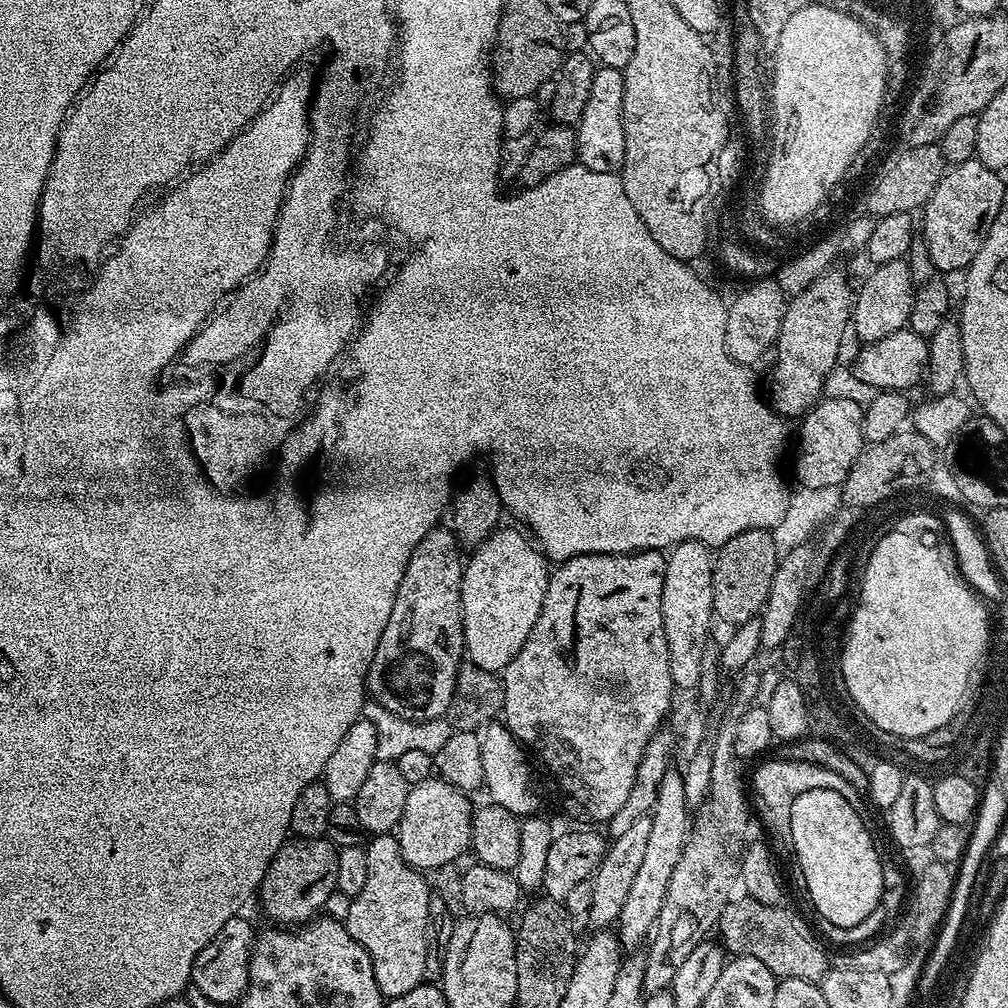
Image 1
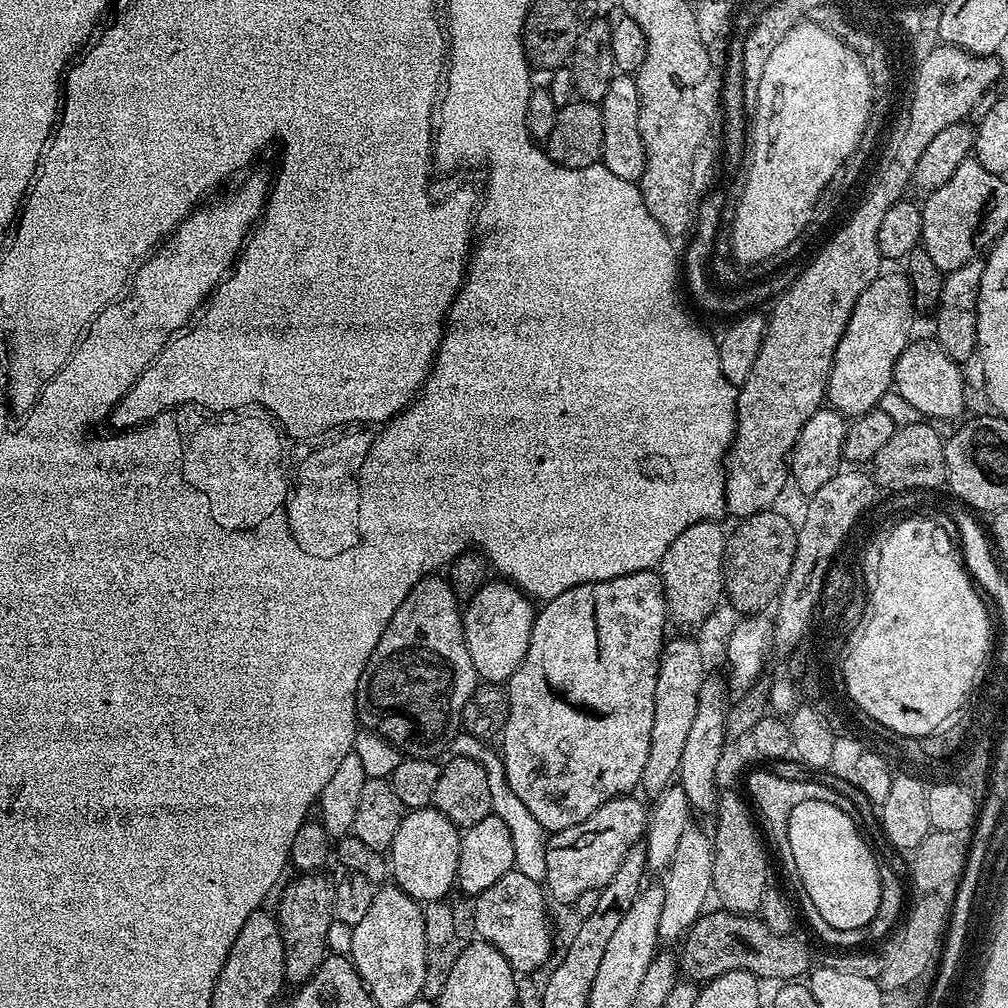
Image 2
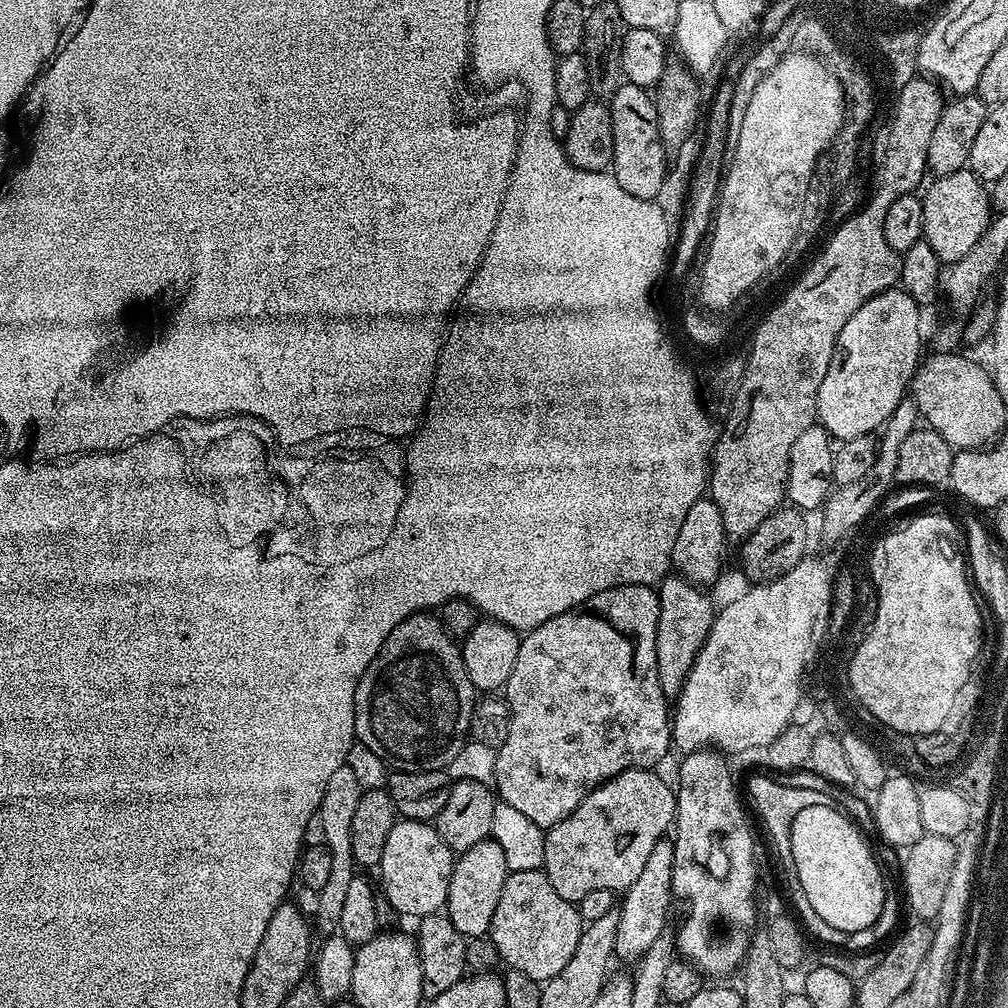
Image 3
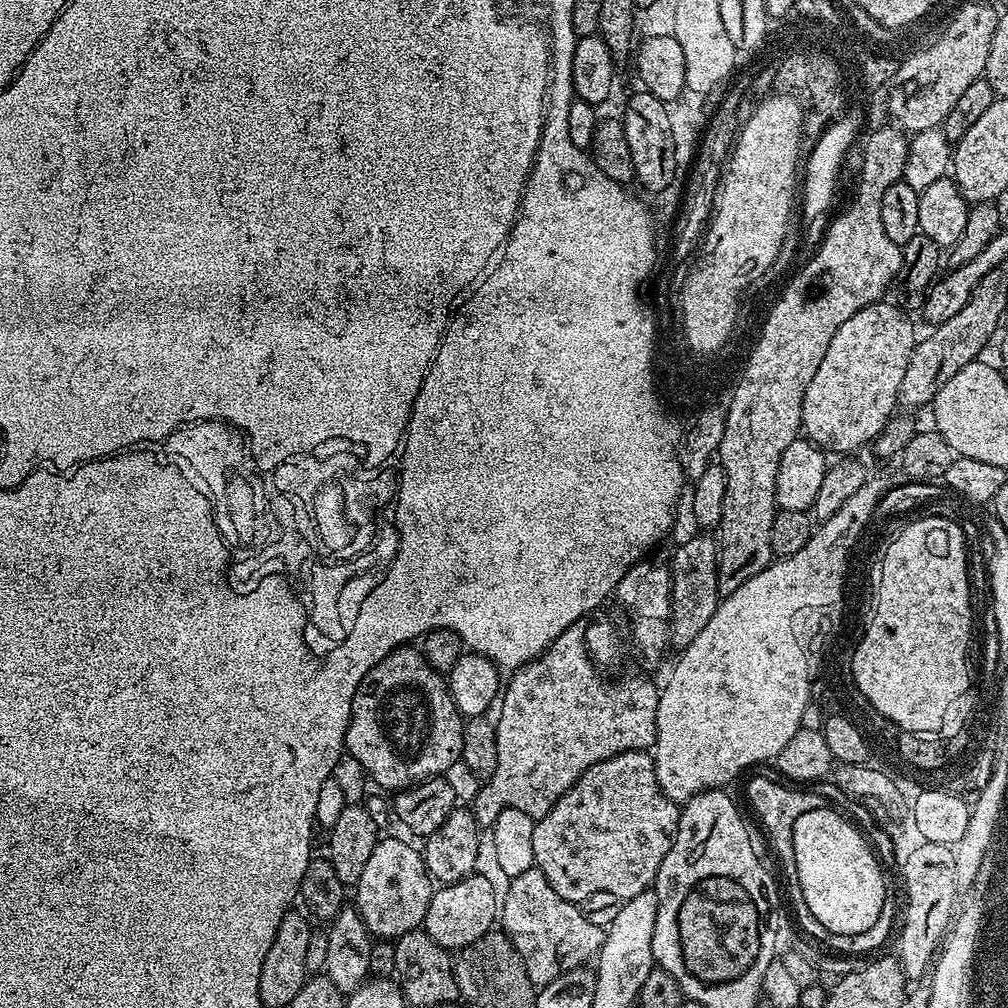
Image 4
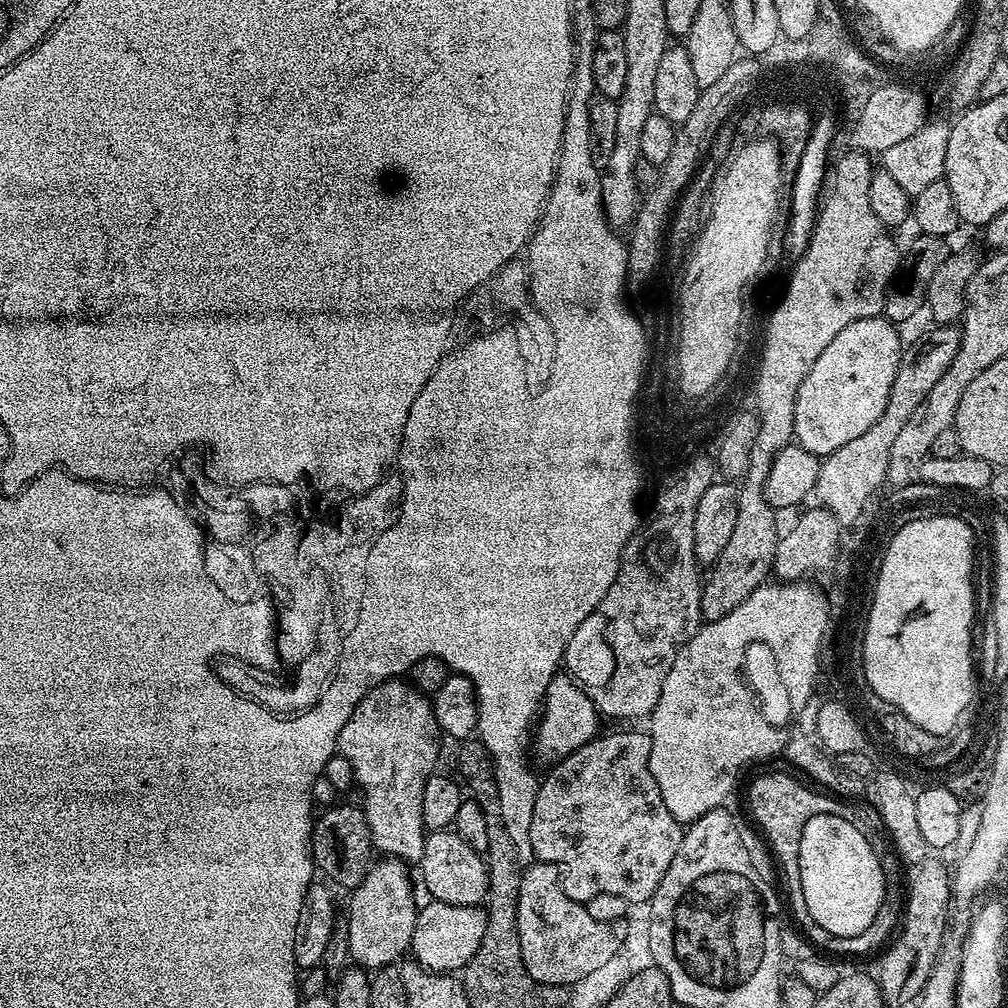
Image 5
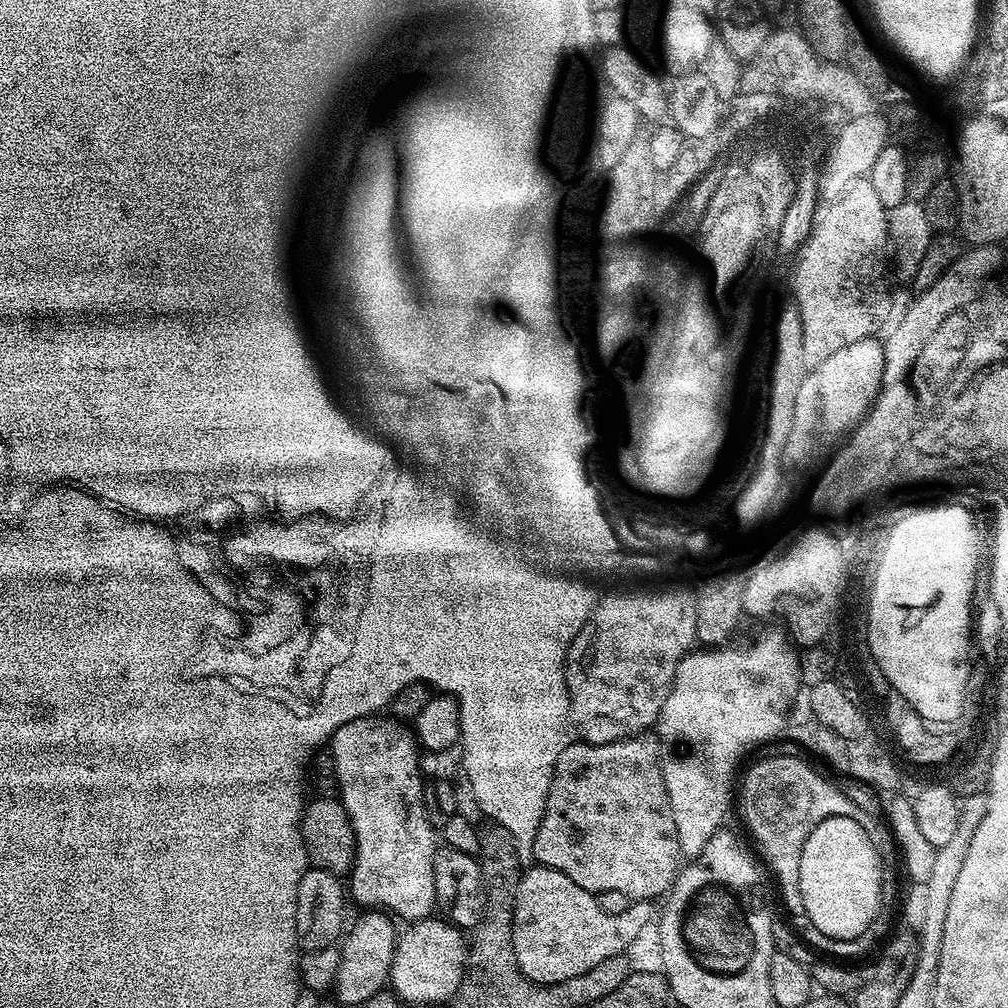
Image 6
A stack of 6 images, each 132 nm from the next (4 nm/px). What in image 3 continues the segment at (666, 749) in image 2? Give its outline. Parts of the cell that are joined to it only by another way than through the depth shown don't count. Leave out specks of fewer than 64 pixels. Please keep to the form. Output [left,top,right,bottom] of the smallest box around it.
[655,574,716,700]

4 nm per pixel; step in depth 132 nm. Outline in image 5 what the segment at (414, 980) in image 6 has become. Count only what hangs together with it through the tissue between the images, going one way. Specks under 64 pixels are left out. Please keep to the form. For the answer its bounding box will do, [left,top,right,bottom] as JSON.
[410,900,487,973]

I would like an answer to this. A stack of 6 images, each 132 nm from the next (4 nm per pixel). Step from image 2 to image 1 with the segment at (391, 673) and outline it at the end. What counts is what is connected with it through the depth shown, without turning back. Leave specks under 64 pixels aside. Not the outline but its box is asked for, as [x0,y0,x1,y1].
[366,532,466,720]

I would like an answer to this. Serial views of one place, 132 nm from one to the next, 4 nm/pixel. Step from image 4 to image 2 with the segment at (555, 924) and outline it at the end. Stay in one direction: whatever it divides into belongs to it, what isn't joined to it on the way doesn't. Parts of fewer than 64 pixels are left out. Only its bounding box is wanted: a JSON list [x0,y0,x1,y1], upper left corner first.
[472,871,552,974]

